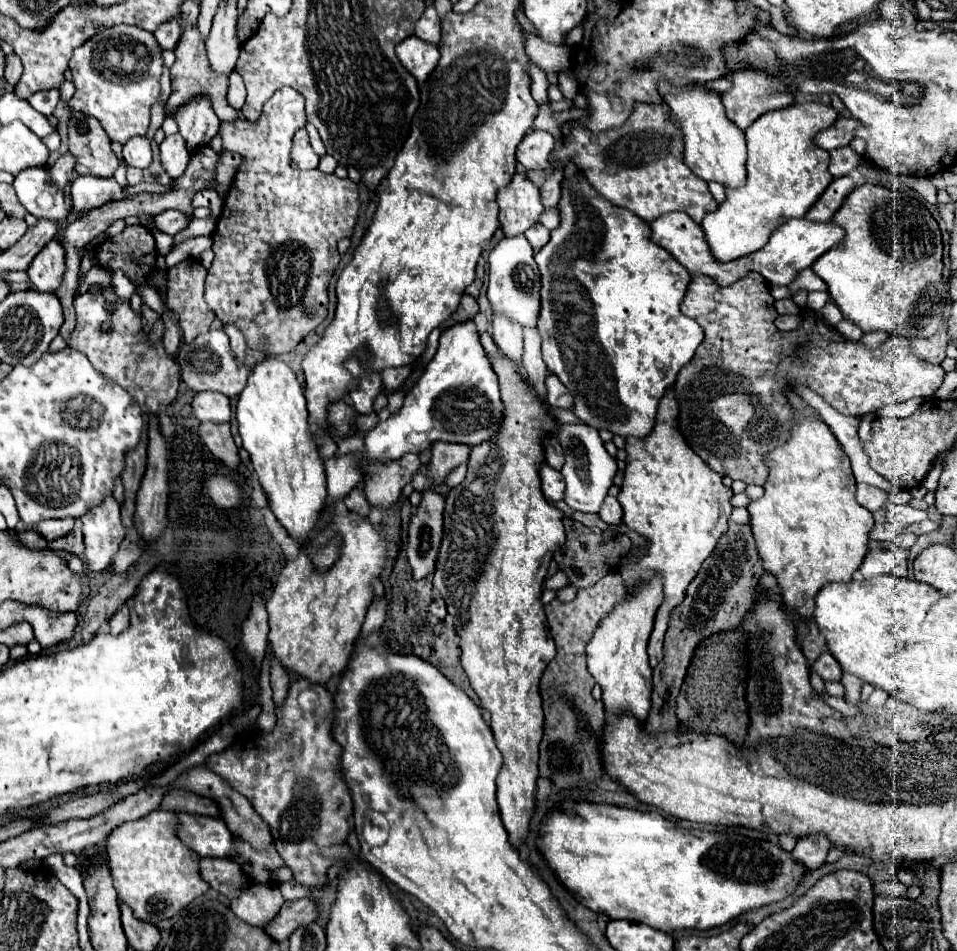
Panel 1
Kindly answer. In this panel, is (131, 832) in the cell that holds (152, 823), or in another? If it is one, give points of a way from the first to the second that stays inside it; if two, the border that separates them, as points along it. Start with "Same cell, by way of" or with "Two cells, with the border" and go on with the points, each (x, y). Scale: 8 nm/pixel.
Same cell, by way of (143, 824)

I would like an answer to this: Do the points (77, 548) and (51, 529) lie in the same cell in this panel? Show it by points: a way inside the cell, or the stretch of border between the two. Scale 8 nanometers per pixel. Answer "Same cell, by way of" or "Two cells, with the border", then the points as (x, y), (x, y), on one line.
Two cells, with the border (48, 542), (57, 540), (57, 538), (62, 538), (65, 534), (69, 534), (69, 532), (71, 532), (71, 530), (78, 525)

